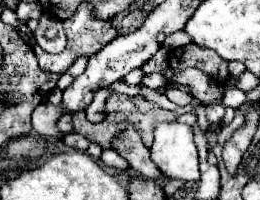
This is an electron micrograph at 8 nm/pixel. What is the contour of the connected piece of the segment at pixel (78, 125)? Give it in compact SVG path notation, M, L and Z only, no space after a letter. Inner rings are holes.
M112 94L108 100L106 100L106 118L98 124L92 124L84 112L76 112L72 116L72 124L74 124L74 132L86 136L90 142L98 144L100 148L110 148L110 142L112 138L116 138L122 130L126 130L126 126L134 126L142 138L142 142L150 148L152 146L152 132L154 128L160 124L160 122L170 122L170 120L176 120L178 114L176 112L170 112L170 110L164 110L152 102L148 102L146 98L142 96L126 96L126 94Z

